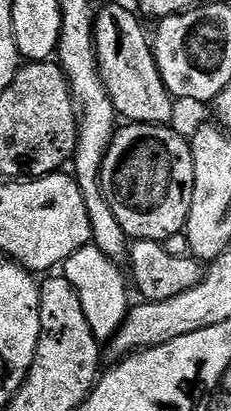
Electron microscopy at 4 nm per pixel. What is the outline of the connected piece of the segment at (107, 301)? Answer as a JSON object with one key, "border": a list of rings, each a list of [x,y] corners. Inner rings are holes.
{"border":[[[93,243],[85,245],[80,251],[73,253],[64,263],[65,279],[68,283],[72,283],[72,287],[80,295],[80,307],[84,307],[88,327],[92,327],[95,337],[102,343],[109,342],[113,338],[122,326],[122,322],[125,321],[126,314],[132,308],[128,277],[123,268],[122,271],[120,268],[122,267],[119,262],[112,261]],[[126,285],[128,290],[126,290]]]}

